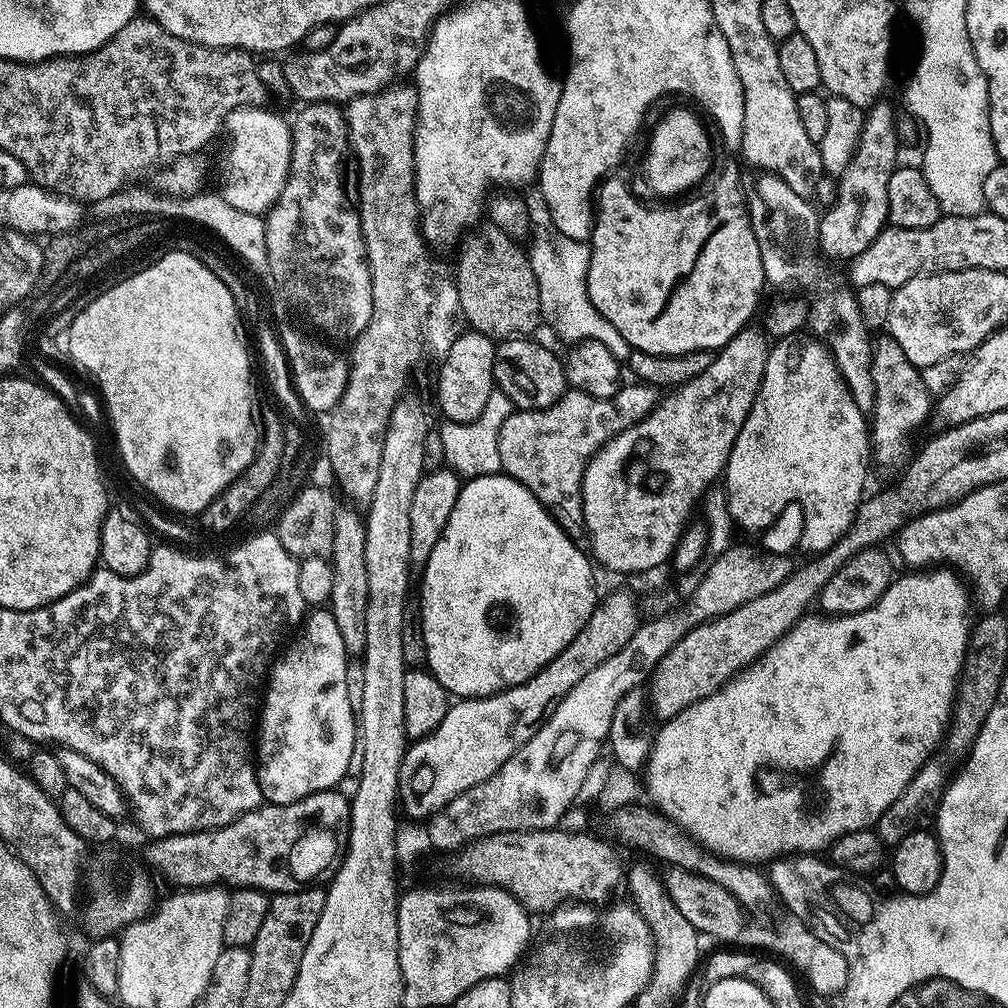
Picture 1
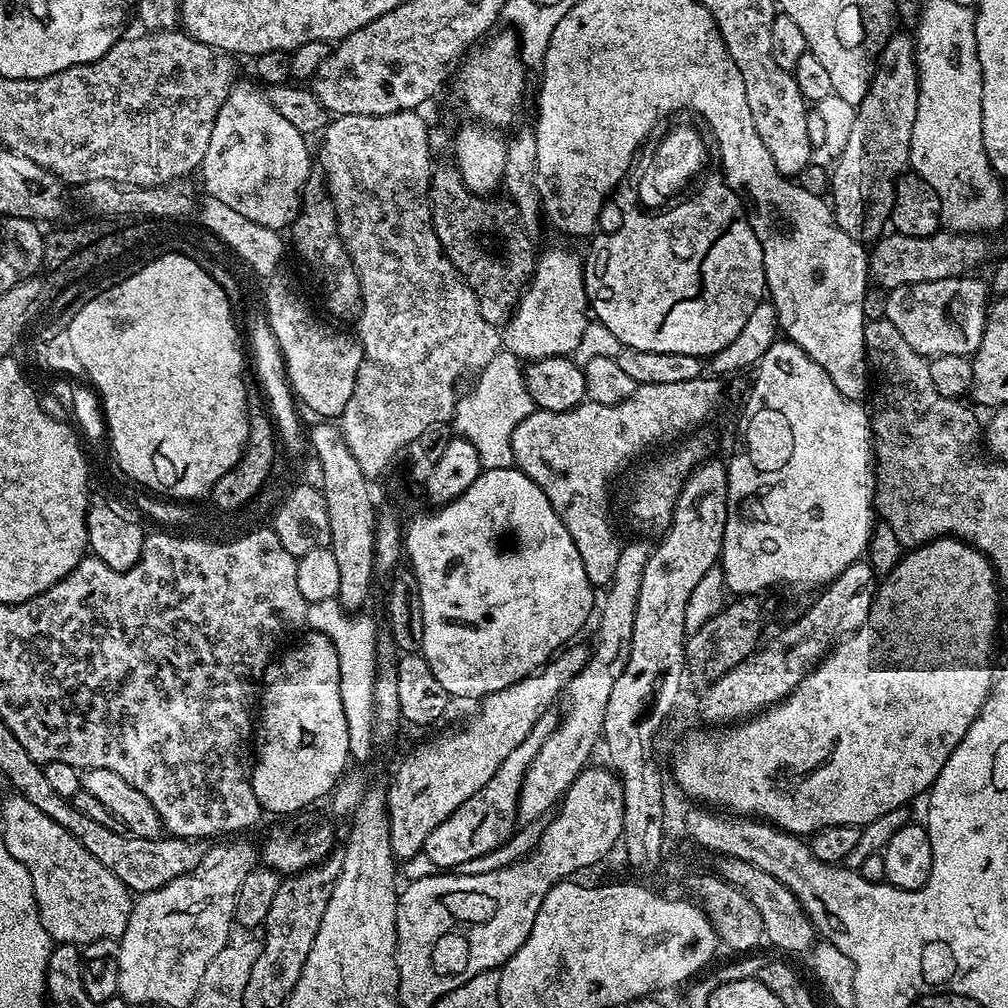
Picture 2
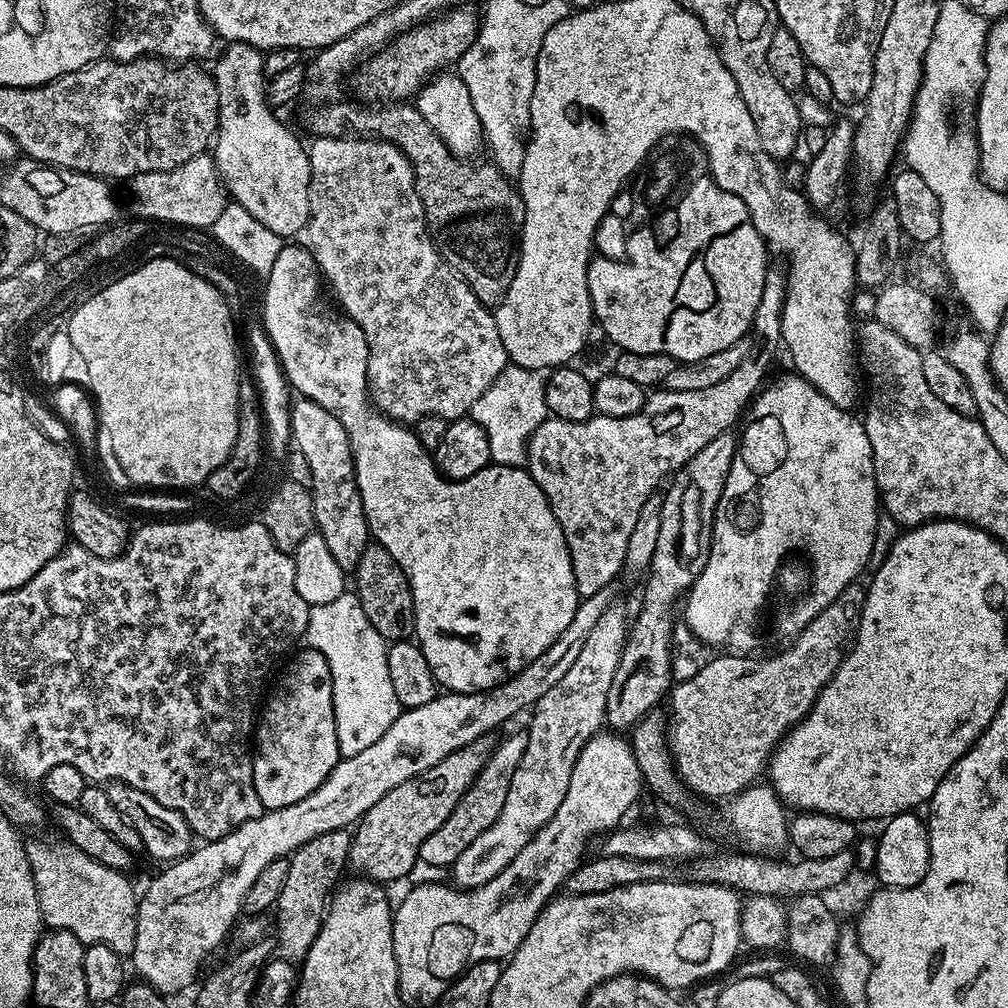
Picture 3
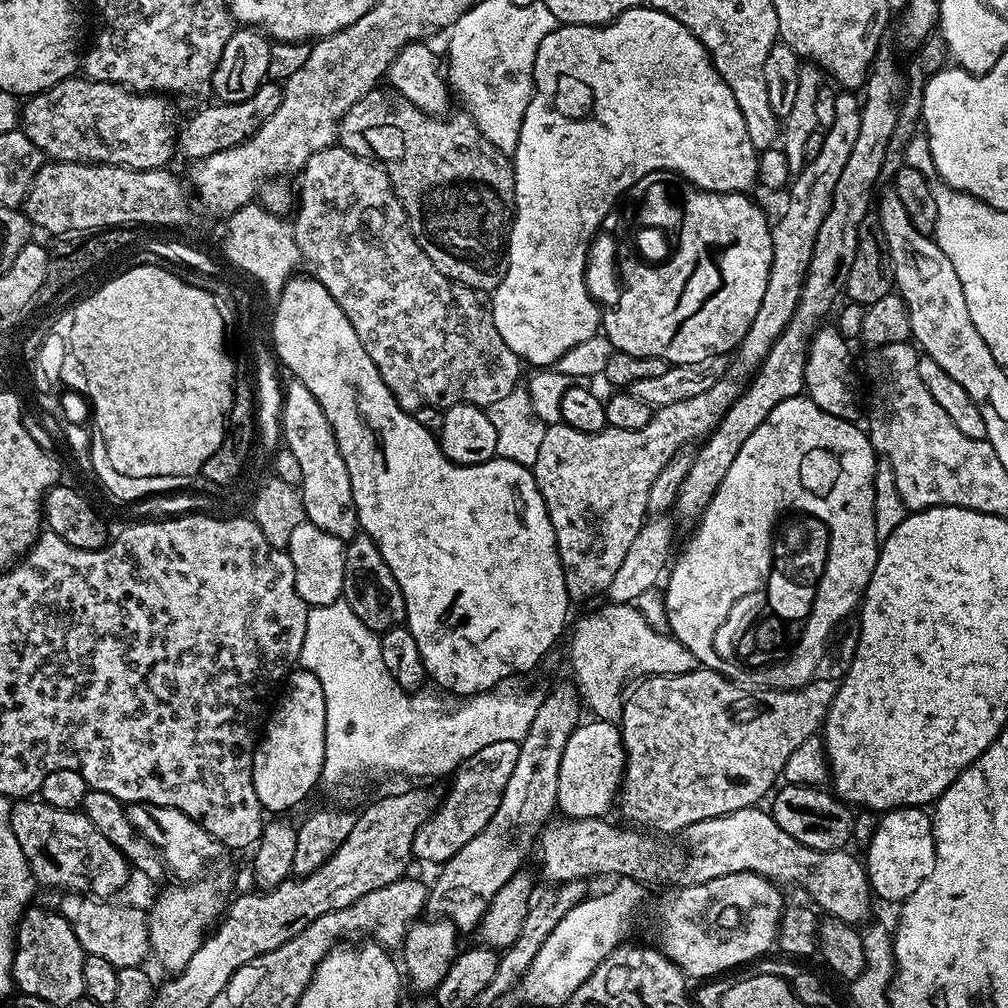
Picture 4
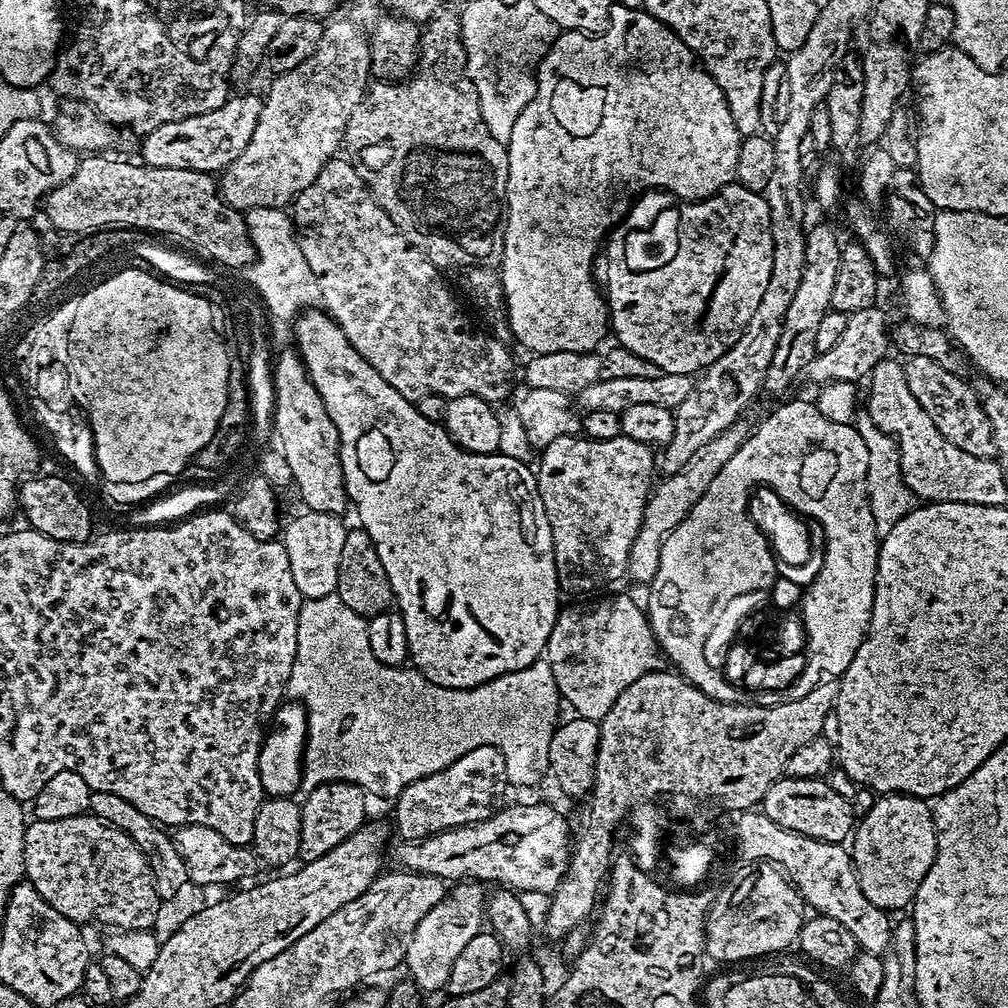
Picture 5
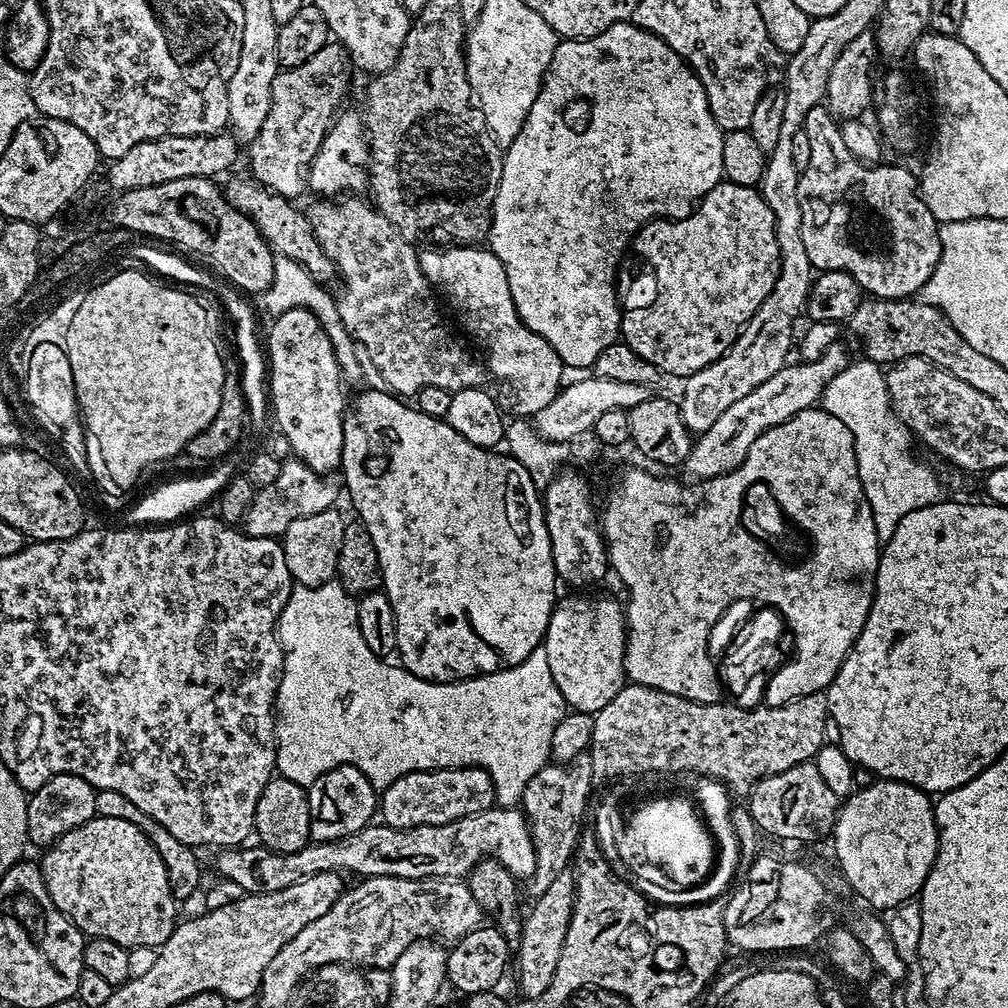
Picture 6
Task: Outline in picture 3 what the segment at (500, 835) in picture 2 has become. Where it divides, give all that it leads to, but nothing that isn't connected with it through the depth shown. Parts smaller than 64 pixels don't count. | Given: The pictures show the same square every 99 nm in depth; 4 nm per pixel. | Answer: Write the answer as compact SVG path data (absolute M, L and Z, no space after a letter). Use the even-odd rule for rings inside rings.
M527 731L512 732L497 748L495 745L489 751L488 761L466 790L458 806L454 806L450 818L446 818L446 822L442 822L442 826L438 826L438 830L434 830L434 834L430 834L426 842L422 842L419 859L421 865L429 864L432 868L447 869L456 861L458 854L462 854L462 850L466 850L466 846L470 846L470 842L474 842L474 838L478 838L478 834L482 834L482 830L490 827L494 818L502 814L506 793L510 791L510 778L514 778L514 770L518 770L518 762L522 762L522 754L526 754L527 741Z

